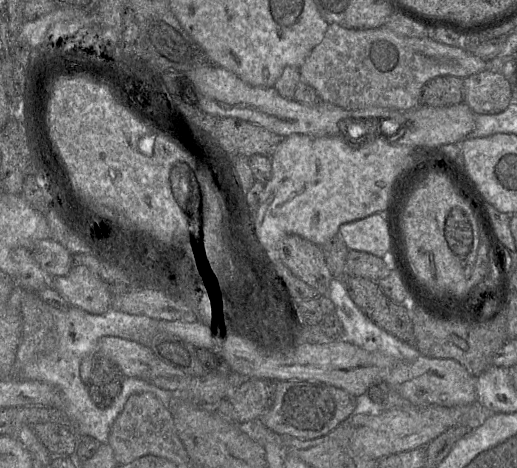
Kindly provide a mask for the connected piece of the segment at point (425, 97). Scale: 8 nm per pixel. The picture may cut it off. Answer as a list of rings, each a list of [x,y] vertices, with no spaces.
[[[439,76],[426,83],[421,92],[420,105],[448,107],[463,103],[463,79]]]

